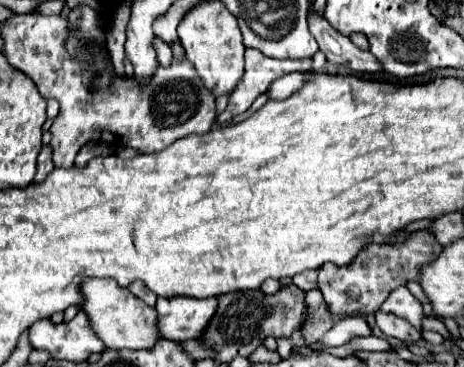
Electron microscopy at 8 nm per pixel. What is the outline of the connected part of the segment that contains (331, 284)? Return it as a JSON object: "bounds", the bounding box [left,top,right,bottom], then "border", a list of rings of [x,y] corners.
{"bounds":[319,229,442,316],"border":[[[428,229],[411,234],[403,244],[395,246],[383,246],[371,242],[347,266],[337,266],[331,262],[323,264],[319,270],[319,290],[323,292],[327,308],[333,316],[347,316],[349,312],[373,314],[385,302],[391,290],[403,286],[407,280],[417,280],[419,266],[433,260],[441,250],[442,245],[435,240],[433,233]]]}

